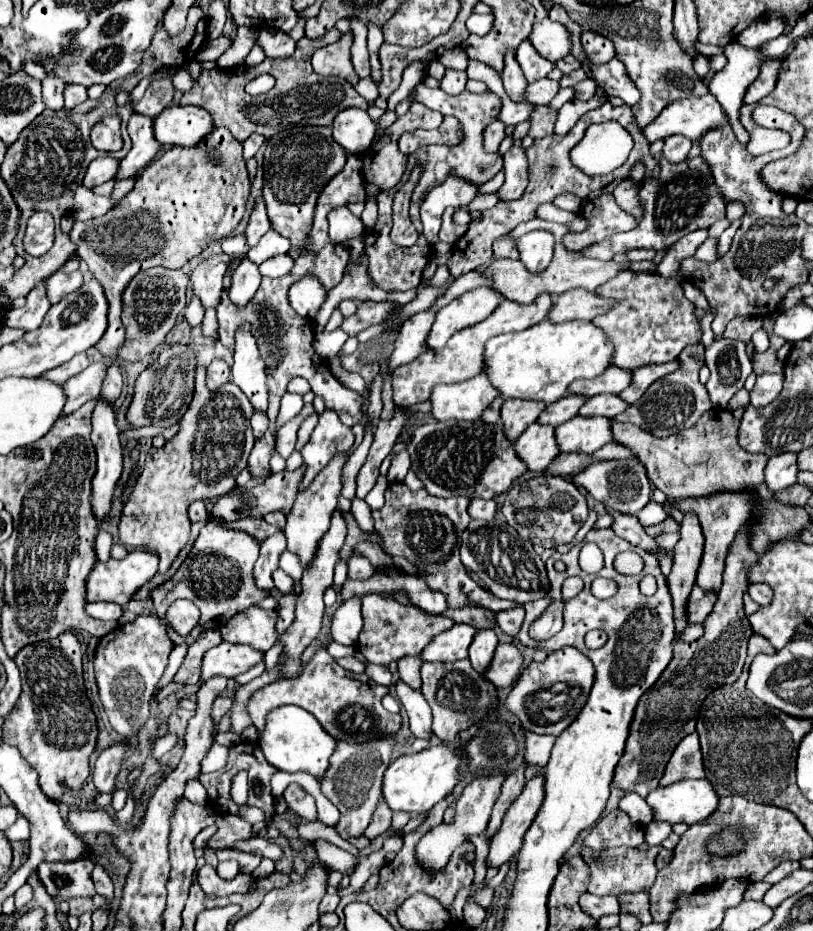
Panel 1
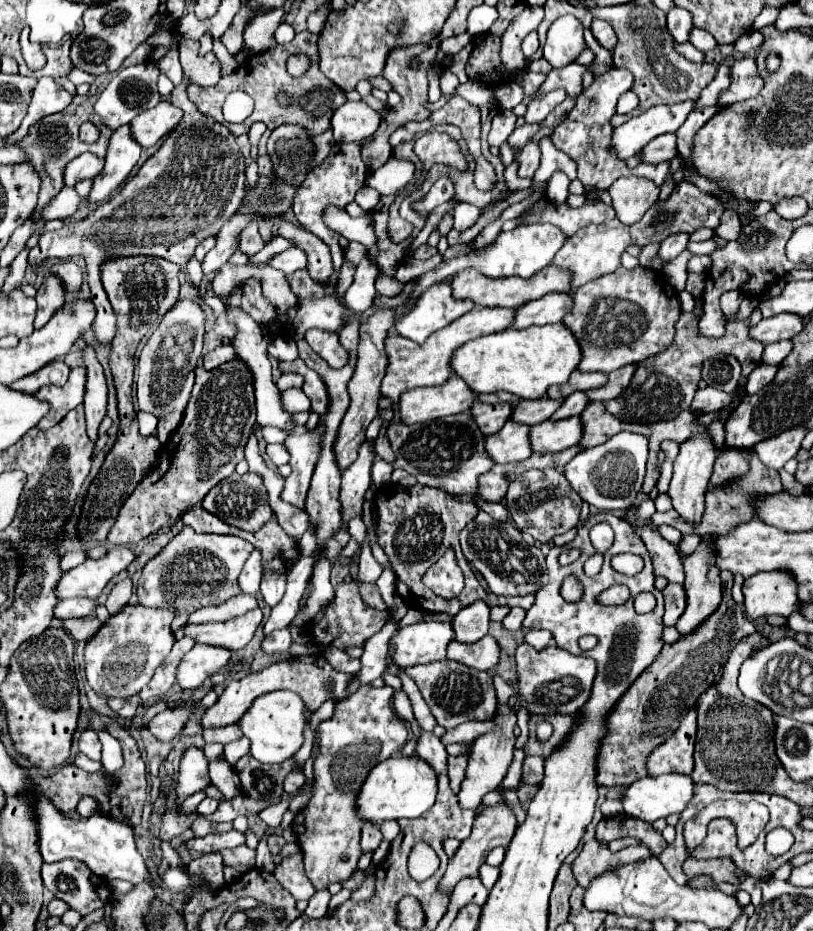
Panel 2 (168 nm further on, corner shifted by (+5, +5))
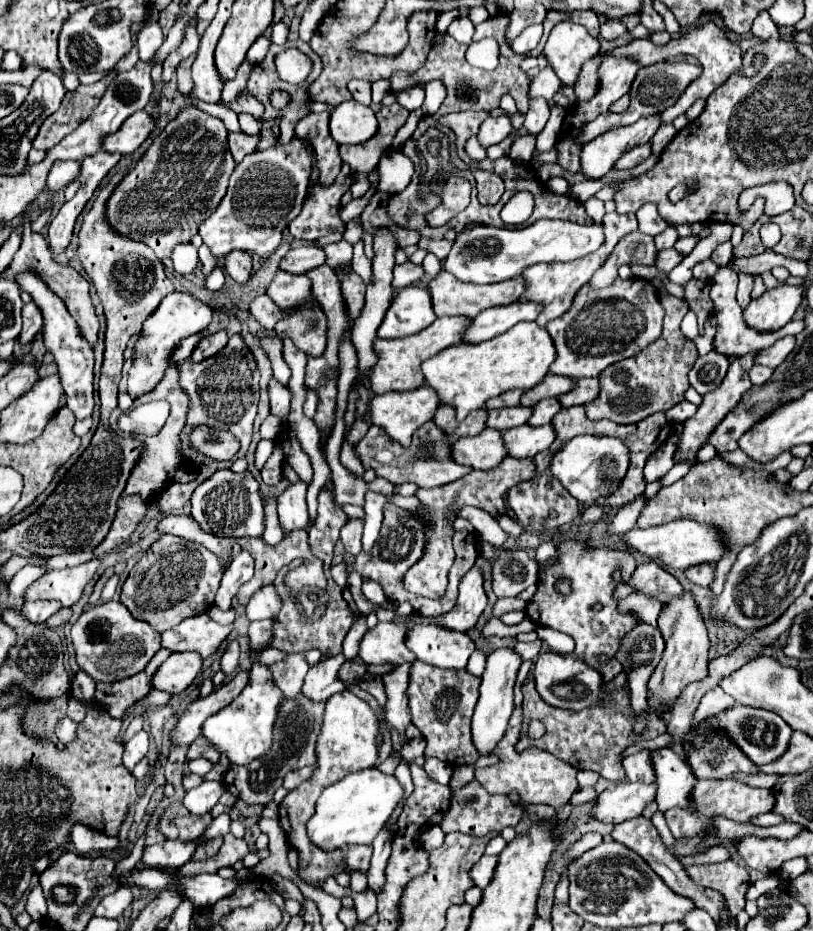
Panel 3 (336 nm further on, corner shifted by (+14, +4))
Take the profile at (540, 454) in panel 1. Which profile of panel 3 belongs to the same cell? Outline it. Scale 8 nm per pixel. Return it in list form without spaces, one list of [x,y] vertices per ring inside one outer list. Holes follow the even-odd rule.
[[[485,428],[477,436],[459,438],[451,444],[451,458],[457,464],[471,466],[475,470],[491,470],[505,458],[505,448],[501,446],[501,432]]]

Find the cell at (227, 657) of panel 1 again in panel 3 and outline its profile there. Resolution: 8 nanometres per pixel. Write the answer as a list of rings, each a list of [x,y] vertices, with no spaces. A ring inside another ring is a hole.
[[[179,652],[171,654],[153,674],[151,684],[155,690],[163,690],[169,694],[179,694],[189,688],[195,676],[201,670],[201,656],[197,652]]]

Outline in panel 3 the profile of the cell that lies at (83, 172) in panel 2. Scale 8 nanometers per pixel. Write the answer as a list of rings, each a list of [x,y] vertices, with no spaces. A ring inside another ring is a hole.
[[[55,160],[47,174],[49,190],[63,190],[71,180],[75,180],[81,172],[81,166],[75,160]]]

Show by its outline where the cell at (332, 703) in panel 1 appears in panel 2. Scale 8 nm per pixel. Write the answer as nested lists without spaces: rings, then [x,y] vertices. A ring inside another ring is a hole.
[[[308,655],[308,657],[296,657],[296,659],[290,659],[290,661],[282,661],[282,663],[274,663],[270,667],[266,667],[266,671],[260,671],[260,673],[250,673],[238,681],[230,681],[224,689],[224,693],[220,695],[220,699],[204,711],[204,717],[202,717],[202,727],[226,727],[230,723],[236,723],[244,713],[246,709],[250,709],[252,701],[258,697],[258,695],[264,695],[264,693],[270,693],[270,691],[280,691],[280,689],[286,689],[286,691],[292,691],[296,695],[300,695],[306,703],[306,707],[310,711],[316,711],[326,699],[332,699],[334,703],[336,701],[342,701],[346,699],[350,693],[348,693],[348,683],[350,683],[350,675],[348,673],[342,673],[342,671],[334,671],[330,667],[330,663],[322,657],[322,655]]]

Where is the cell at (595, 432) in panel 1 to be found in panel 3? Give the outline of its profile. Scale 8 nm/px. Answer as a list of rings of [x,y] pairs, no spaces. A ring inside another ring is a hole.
[[[551,424],[545,426],[517,426],[503,432],[503,446],[507,450],[507,456],[513,458],[531,458],[537,452],[549,448],[549,444],[555,440],[555,432]]]

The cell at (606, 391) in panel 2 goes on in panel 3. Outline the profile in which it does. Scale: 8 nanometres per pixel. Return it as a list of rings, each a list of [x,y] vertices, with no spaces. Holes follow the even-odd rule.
[[[593,378],[593,380],[577,380],[575,390],[563,394],[559,398],[559,404],[563,408],[581,406],[581,404],[587,404],[589,400],[595,400],[597,398],[597,392],[599,392],[599,380],[597,378]]]

